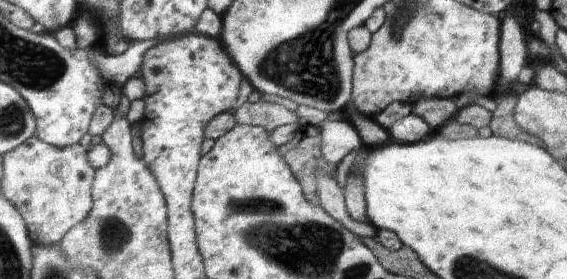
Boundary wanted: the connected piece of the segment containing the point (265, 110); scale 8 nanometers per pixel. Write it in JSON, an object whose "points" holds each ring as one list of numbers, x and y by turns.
{"points":[[259,100,256,103,245,102,233,111,237,124,261,126,271,133,275,128,287,124,298,124,296,112,281,104]]}

